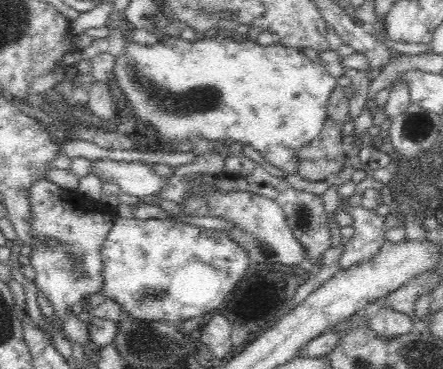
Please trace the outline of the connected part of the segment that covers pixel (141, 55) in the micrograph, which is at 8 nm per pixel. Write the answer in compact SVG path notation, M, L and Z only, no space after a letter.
M209 35L203 38L198 38L196 42L187 42L182 40L179 36L175 36L172 40L168 40L168 43L158 42L152 47L140 46L137 42L134 42L130 38L128 39L128 50L126 55L119 56L116 61L116 66L113 70L116 75L116 80L122 88L122 92L126 95L128 102L134 113L140 116L142 122L150 124L160 134L161 140L169 142L171 145L175 145L177 142L185 142L188 138L196 138L200 136L202 138L208 138L208 140L215 140L218 144L226 140L240 142L246 146L252 146L254 150L258 150L260 154L268 160L270 164L278 166L284 172L288 174L297 174L296 168L296 152L304 145L310 144L312 140L319 136L320 131L324 129L326 120L328 120L328 102L330 95L338 86L337 79L333 78L318 62L313 62L308 58L300 49L294 47L284 47L279 45L262 47L254 41L234 42L231 40L230 35L227 35L224 39Z

